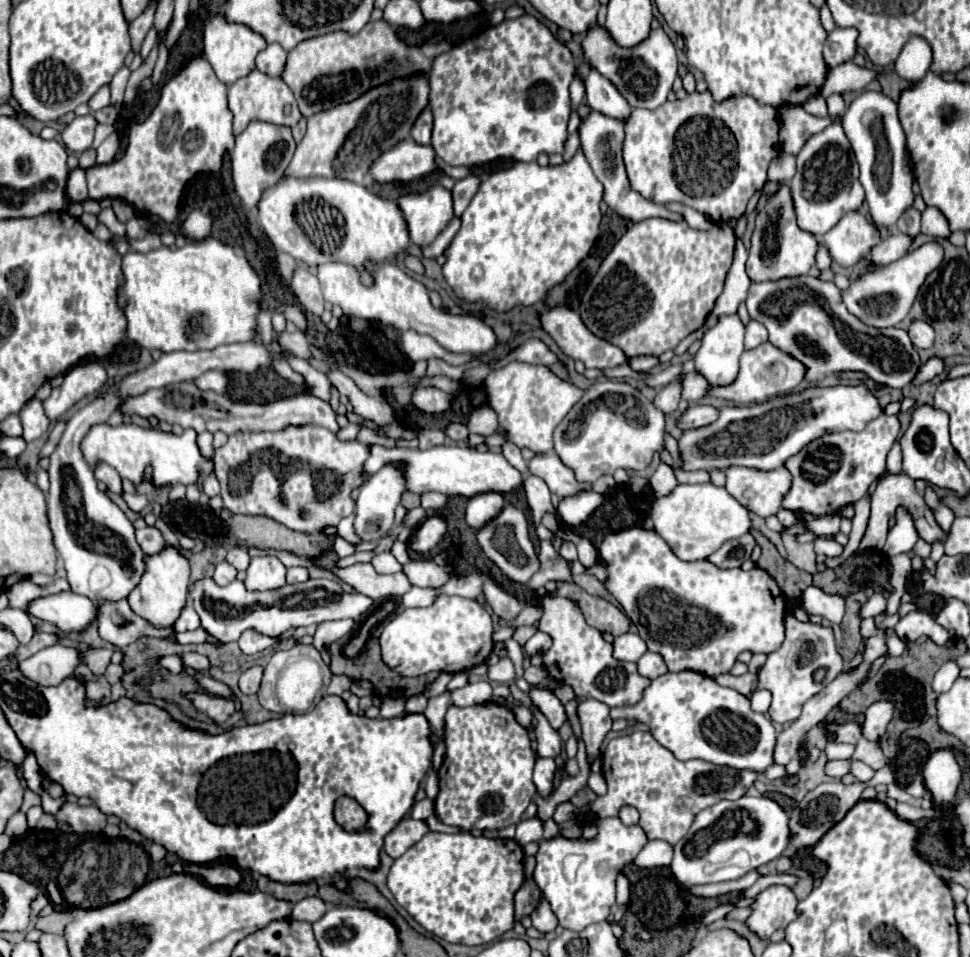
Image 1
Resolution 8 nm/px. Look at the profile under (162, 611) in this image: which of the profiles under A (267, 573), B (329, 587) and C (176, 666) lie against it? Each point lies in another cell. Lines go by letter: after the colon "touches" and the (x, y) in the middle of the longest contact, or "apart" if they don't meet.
A: apart
B: touches (187, 591)
C: apart

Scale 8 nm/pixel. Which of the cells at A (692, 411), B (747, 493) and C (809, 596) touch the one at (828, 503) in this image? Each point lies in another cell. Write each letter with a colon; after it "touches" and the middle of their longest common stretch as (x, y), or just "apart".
A: apart
B: touches (791, 483)
C: apart

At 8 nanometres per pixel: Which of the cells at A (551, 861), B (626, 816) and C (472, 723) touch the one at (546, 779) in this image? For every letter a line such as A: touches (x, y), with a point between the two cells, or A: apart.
A: apart
B: apart
C: touches (532, 776)

